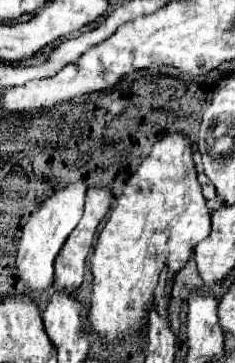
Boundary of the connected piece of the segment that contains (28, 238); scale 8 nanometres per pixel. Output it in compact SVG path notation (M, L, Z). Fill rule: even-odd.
M77 181L61 191L57 191L53 197L43 201L43 205L31 215L27 225L21 231L19 247L17 247L17 275L27 283L29 291L43 293L53 283L53 261L63 247L69 233L77 227L81 215L83 215L83 203L85 203L85 183Z

